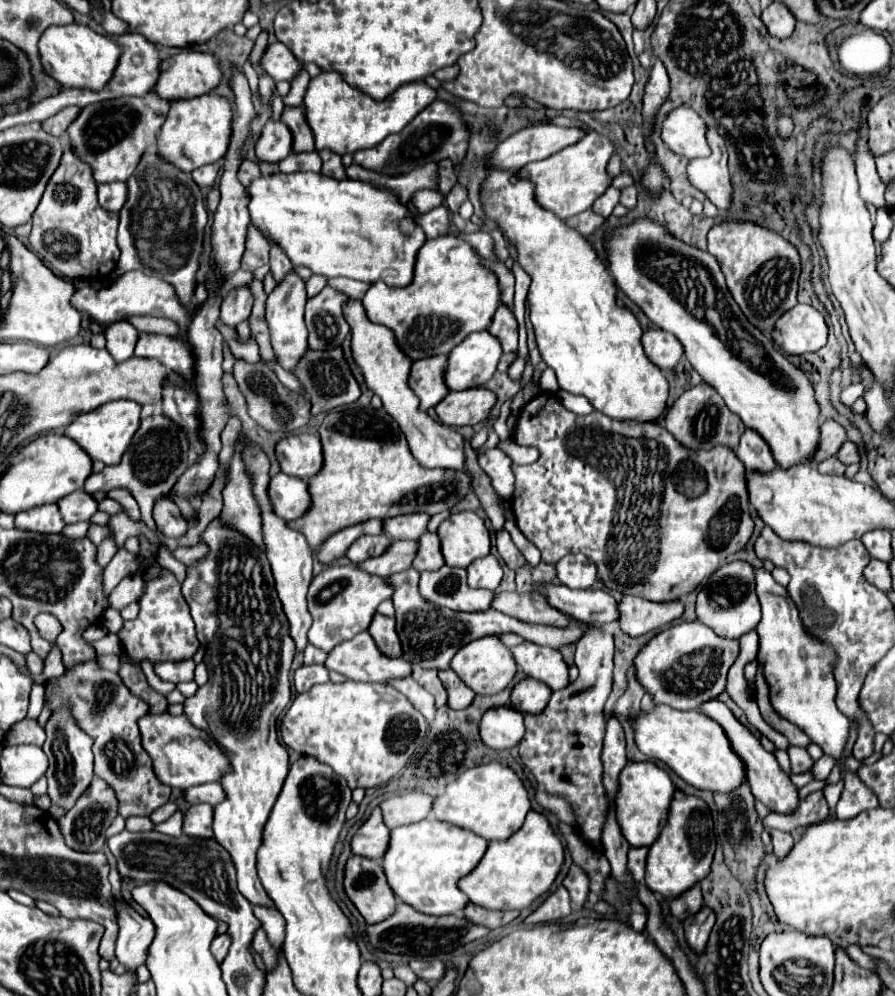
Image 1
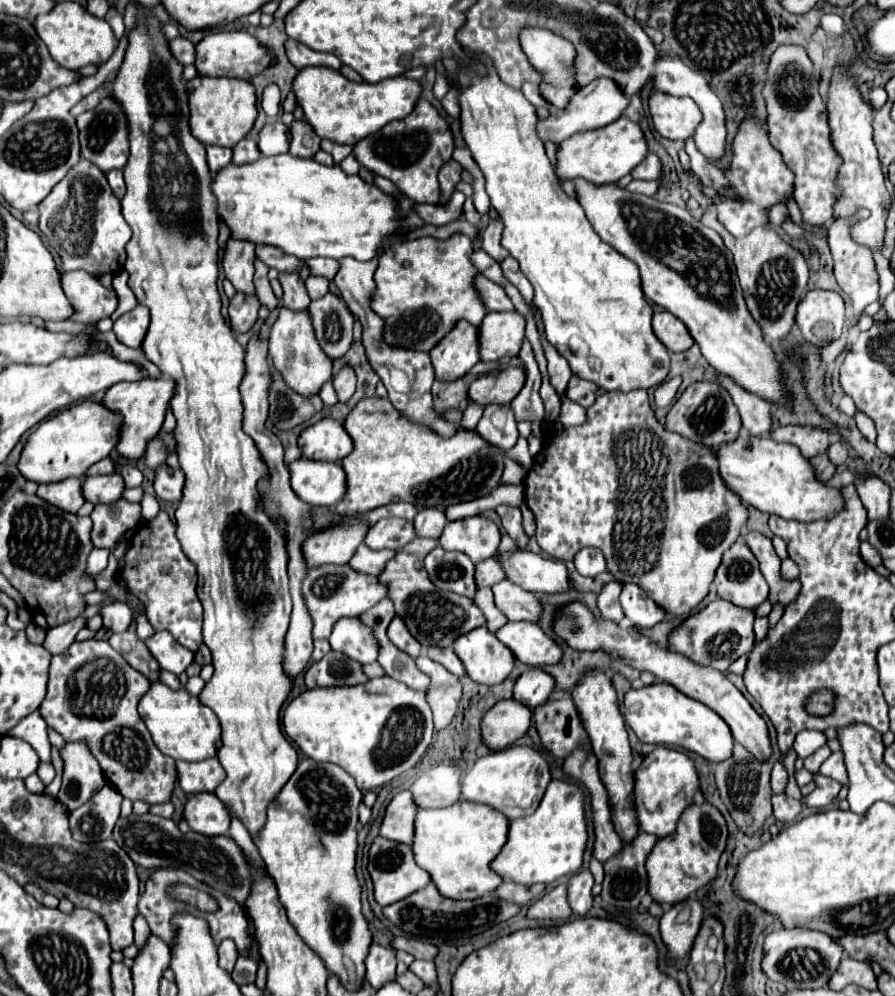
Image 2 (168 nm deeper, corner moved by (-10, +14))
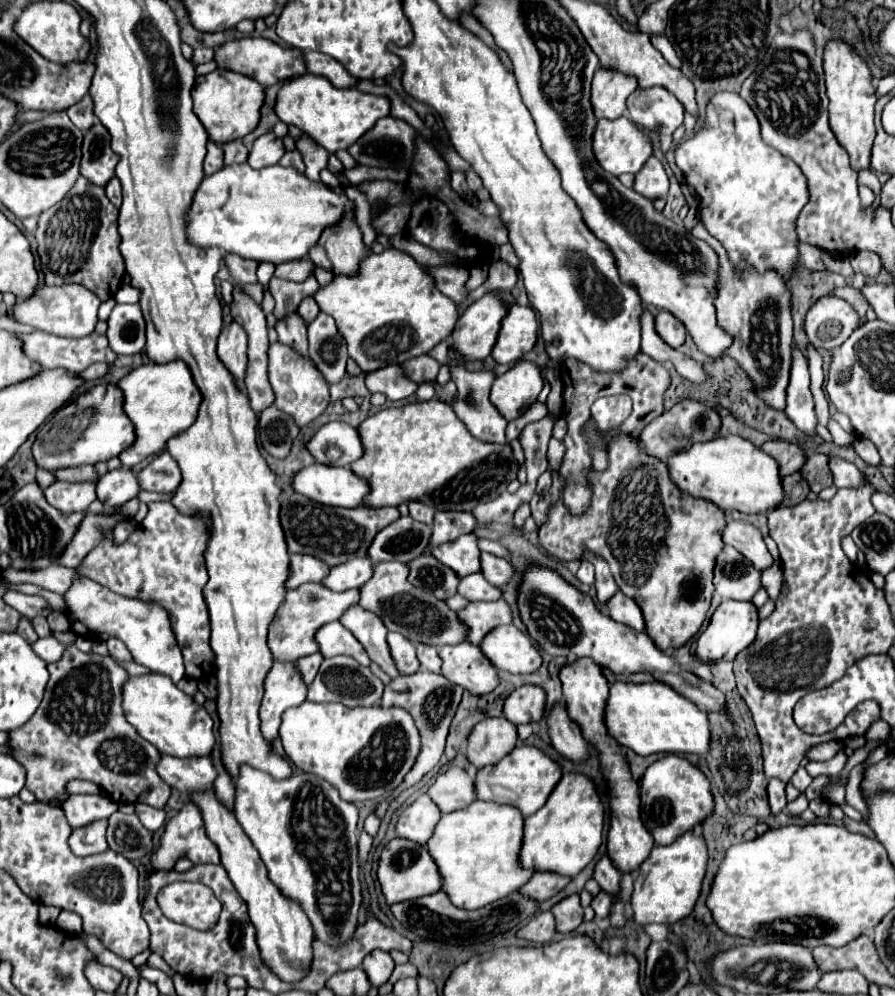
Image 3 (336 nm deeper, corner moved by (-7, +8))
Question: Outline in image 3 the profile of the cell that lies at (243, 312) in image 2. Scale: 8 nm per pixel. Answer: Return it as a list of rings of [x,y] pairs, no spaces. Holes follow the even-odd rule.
[[[235,320],[221,332],[217,342],[217,354],[231,370],[237,384],[243,388],[243,376],[247,366],[247,336],[245,328],[241,328],[241,324],[237,324]]]

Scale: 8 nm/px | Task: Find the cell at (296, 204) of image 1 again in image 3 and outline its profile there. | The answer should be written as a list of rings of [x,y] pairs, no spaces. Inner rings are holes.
[[[245,162],[245,164],[223,166],[215,174],[205,176],[199,190],[195,192],[187,216],[187,236],[193,244],[203,248],[217,246],[223,252],[233,252],[257,262],[281,264],[281,262],[305,258],[309,250],[317,244],[325,228],[331,228],[333,224],[341,222],[341,218],[353,214],[355,214],[355,204],[345,194],[335,194],[323,182],[309,180],[303,172],[297,172],[295,168],[283,168],[275,164],[255,170]]]

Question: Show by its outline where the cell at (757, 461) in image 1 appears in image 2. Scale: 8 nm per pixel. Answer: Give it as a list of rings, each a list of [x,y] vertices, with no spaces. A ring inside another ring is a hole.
[[[716,374],[716,384],[722,386],[732,396],[734,404],[740,410],[742,426],[746,432],[750,432],[754,436],[766,436],[766,434],[770,436],[770,432],[772,432],[770,406],[764,398],[744,390],[730,376],[724,376],[724,374]]]

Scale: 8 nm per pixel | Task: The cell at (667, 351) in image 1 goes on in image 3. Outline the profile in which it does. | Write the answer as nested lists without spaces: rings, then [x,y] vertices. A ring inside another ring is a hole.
[[[659,312],[655,316],[655,328],[657,334],[665,340],[665,344],[669,344],[671,348],[679,348],[685,342],[685,326],[671,314],[671,312]]]

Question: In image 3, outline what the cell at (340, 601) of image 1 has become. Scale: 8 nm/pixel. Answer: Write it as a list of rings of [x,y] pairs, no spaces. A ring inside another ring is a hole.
[[[307,582],[299,588],[293,588],[287,592],[285,606],[277,612],[275,620],[269,626],[269,648],[277,660],[297,660],[309,654],[317,652],[317,640],[313,640],[313,634],[317,628],[321,628],[327,622],[339,620],[345,610],[355,606],[359,600],[359,590],[345,590],[345,592],[333,592],[325,588],[321,582]]]

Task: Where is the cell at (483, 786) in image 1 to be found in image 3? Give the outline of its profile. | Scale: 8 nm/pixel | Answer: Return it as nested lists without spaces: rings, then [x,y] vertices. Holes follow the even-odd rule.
[[[517,746],[513,752],[501,758],[501,762],[493,766],[485,766],[477,772],[475,796],[487,802],[517,806],[517,810],[523,816],[531,816],[547,802],[547,796],[551,794],[559,778],[561,778],[561,770],[547,754],[543,754],[535,746]]]

